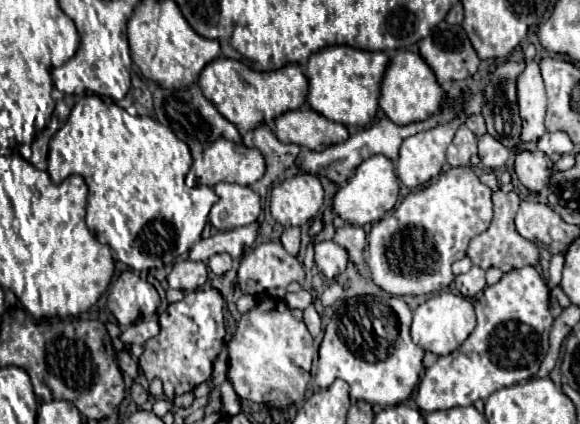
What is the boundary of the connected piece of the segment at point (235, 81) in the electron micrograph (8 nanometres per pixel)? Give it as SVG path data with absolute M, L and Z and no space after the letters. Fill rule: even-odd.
M216 57L210 61L200 77L198 85L204 97L230 121L238 127L240 133L256 129L260 123L272 123L280 113L300 109L306 103L308 81L300 69L300 65L288 63L274 71L254 71L242 61Z

